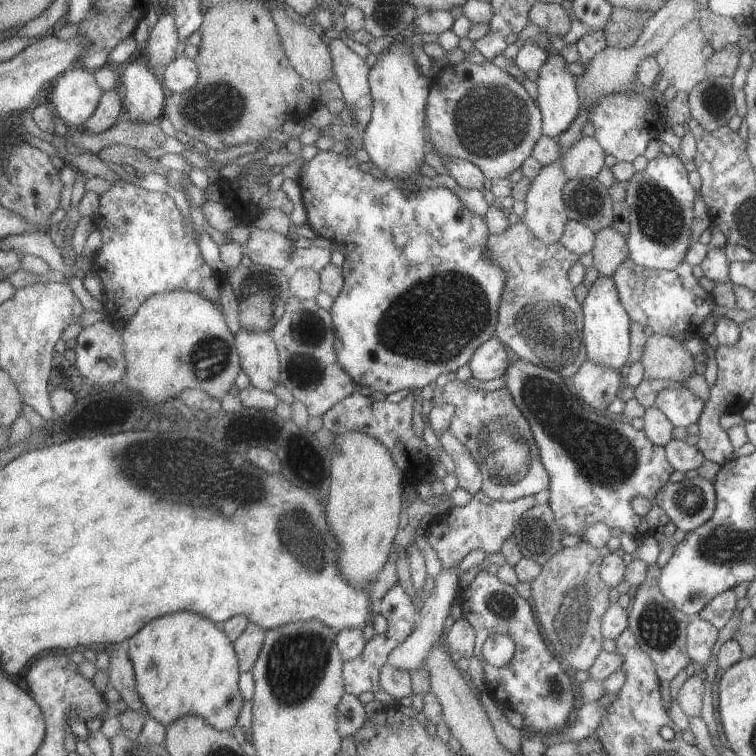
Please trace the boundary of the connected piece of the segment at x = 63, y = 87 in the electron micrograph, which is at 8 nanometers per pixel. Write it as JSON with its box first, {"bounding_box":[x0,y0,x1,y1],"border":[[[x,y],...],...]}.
{"bounding_box":[46,64,104,129],"border":[[[83,64],[73,66],[58,76],[55,87],[46,96],[68,129],[83,129],[104,95],[93,73]]]}

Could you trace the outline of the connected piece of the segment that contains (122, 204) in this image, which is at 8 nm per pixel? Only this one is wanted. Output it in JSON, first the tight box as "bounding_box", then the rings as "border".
{"bounding_box":[94,180,223,321],"border":[[[117,180],[111,189],[101,194],[100,206],[94,217],[97,230],[103,235],[103,245],[97,252],[95,268],[99,268],[98,275],[104,285],[104,307],[107,313],[113,314],[115,309],[117,320],[128,321],[150,296],[178,290],[198,292],[221,308],[219,300],[223,278],[209,267],[209,260],[205,260],[201,254],[201,244],[197,244],[195,232],[185,224],[179,206],[169,194],[148,191],[137,184]]]}

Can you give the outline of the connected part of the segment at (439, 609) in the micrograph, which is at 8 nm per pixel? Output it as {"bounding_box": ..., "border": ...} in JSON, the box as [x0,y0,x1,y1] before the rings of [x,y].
{"bounding_box":[387,565,461,671],"border":[[[455,565],[453,568],[448,569],[443,566],[438,574],[433,578],[435,580],[435,586],[430,595],[425,596],[425,602],[423,608],[420,610],[420,620],[417,622],[418,627],[415,632],[409,636],[409,638],[400,646],[397,647],[389,655],[387,663],[401,667],[403,670],[412,671],[415,669],[421,669],[424,660],[430,653],[432,646],[441,638],[445,632],[445,620],[449,618],[449,610],[453,608],[453,605],[457,602],[457,599],[461,596],[461,589],[459,586],[459,565]]]}

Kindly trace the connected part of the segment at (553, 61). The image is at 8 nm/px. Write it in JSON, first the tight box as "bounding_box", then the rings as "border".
{"bounding_box":[535,52,579,138],"border":[[[551,52],[538,70],[535,81],[538,89],[535,101],[542,116],[542,135],[555,138],[576,117],[579,103],[574,80],[559,53]]]}

